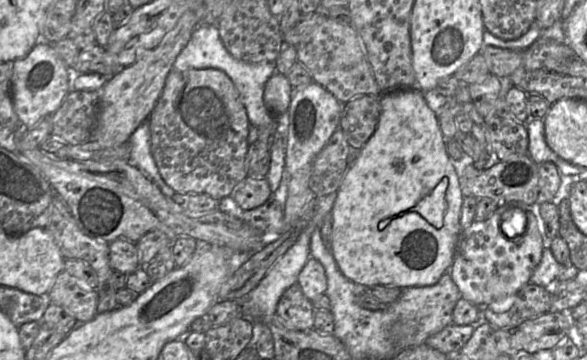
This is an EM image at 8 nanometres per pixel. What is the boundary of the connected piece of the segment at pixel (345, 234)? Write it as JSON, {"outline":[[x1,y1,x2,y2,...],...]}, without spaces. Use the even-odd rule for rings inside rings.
{"outline":[[405,88,382,93,380,96,380,116,377,127,363,148,352,157,352,164,344,175,331,211,331,252,339,270,351,282,364,285,370,289,375,286,409,288,436,284,443,274,449,271,457,252,462,232,460,217,463,198,456,166,447,153,445,139,439,126,437,114,429,107,424,93,417,88]]}

